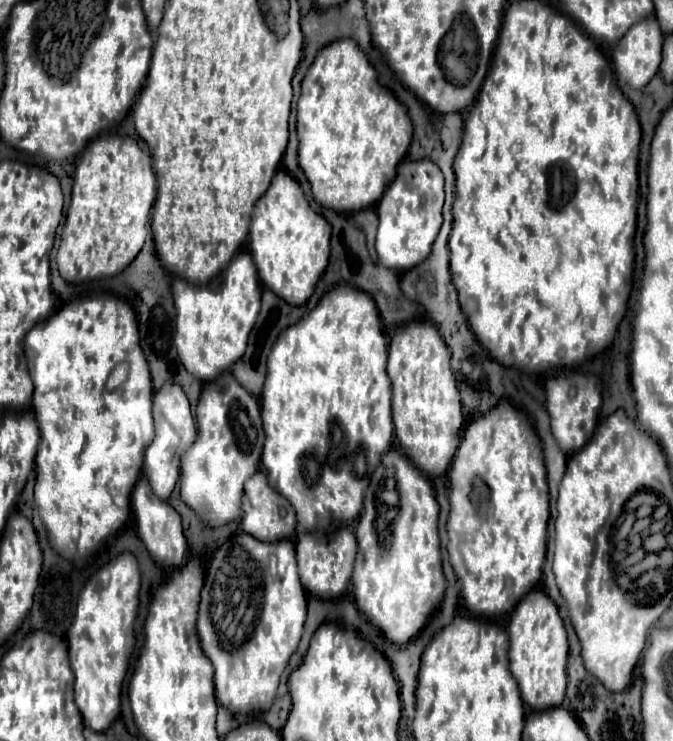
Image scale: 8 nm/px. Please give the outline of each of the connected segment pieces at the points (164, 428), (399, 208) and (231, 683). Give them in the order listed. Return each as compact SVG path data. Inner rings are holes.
M164 384L160 392L154 392L154 424L156 438L144 454L144 472L150 478L150 486L156 496L168 500L178 478L180 478L180 460L184 452L196 442L196 422L190 412L190 402L180 384Z
M404 160L396 168L396 180L388 186L388 192L378 202L378 234L376 254L382 266L396 272L420 264L428 254L442 226L442 204L444 204L444 176L432 160Z
M234 534L212 556L202 588L202 604L198 612L198 634L206 656L214 664L216 698L232 712L258 712L272 706L280 676L296 652L306 620L306 596L296 576L294 544L278 540L264 544L248 534Z

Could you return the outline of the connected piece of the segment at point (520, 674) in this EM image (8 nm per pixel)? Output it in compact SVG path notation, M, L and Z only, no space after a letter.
M532 590L510 616L510 672L520 686L524 704L532 710L546 710L562 706L566 694L566 664L568 664L568 638L564 620L558 606L544 590Z

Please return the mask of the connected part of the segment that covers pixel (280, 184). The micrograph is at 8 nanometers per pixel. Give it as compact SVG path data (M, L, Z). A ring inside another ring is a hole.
M280 168L264 196L254 204L248 240L262 284L290 304L304 304L328 264L330 224L310 208L300 184L290 172Z

